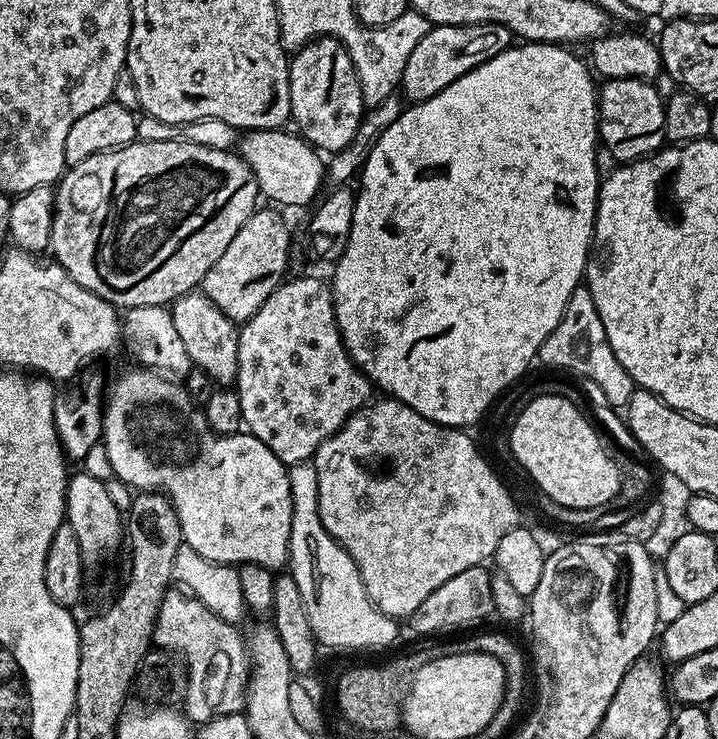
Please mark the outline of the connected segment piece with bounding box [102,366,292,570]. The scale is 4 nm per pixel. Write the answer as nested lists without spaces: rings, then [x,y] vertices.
[[[136,366],[133,372],[122,373],[113,382],[112,389],[109,392],[107,389],[106,403],[103,405],[103,409],[104,434],[102,443],[112,467],[113,477],[117,481],[120,479],[122,483],[129,484],[130,487],[134,488],[133,490],[139,490],[141,493],[154,492],[167,496],[177,512],[183,543],[187,547],[198,550],[198,554],[202,554],[202,558],[210,558],[210,562],[218,562],[219,564],[231,564],[233,566],[257,564],[269,570],[280,570],[276,568],[285,567],[288,564],[288,547],[292,533],[292,495],[290,494],[290,478],[288,477],[289,465],[282,463],[274,454],[274,450],[270,450],[270,446],[258,442],[258,438],[254,438],[244,430],[232,432],[229,436],[220,436],[208,424],[203,407],[198,406],[192,400],[191,394],[187,392],[179,379],[169,378],[167,375],[147,366]]]

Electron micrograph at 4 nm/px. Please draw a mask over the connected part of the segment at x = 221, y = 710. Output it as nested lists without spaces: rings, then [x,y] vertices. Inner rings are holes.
[[[183,590],[166,592],[160,612],[157,614],[154,644],[157,649],[171,652],[179,657],[187,671],[188,686],[182,697],[182,708],[189,720],[207,722],[215,715],[243,713],[250,665],[246,642],[238,629],[236,624],[228,624],[222,618],[218,618],[218,614],[210,614],[210,610],[202,606],[202,602],[193,600],[187,592]]]

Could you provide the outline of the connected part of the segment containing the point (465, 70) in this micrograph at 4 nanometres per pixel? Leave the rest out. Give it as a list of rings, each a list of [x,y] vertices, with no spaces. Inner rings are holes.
[[[471,24],[470,26],[442,26],[429,27],[426,38],[414,46],[410,59],[406,62],[406,70],[400,79],[400,88],[405,101],[419,102],[434,98],[450,82],[458,82],[462,74],[470,74],[482,62],[494,58],[505,48],[513,47],[514,37],[506,26],[493,24]]]

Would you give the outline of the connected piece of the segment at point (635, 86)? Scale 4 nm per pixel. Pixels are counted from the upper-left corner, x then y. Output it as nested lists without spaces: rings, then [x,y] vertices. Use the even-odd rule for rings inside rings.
[[[618,78],[605,79],[603,83],[598,88],[599,139],[603,147],[609,148],[620,162],[652,155],[666,140],[663,133],[665,99],[659,97],[654,84],[646,80]]]

